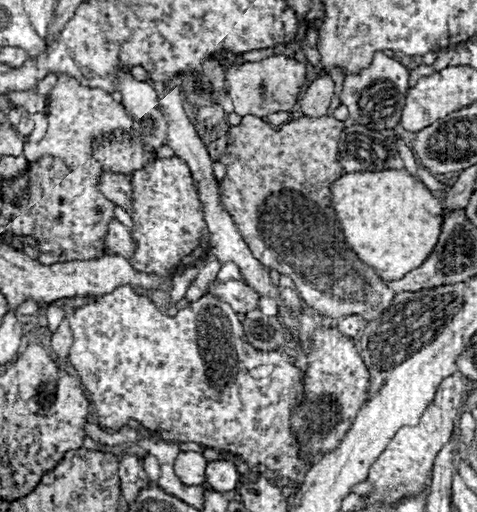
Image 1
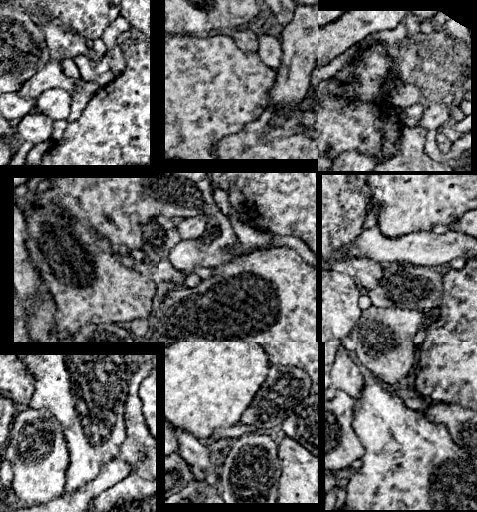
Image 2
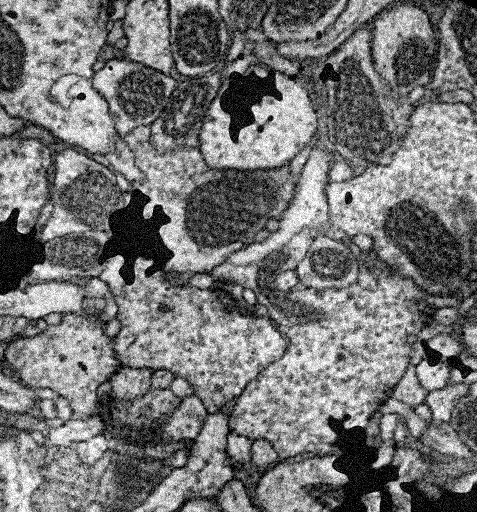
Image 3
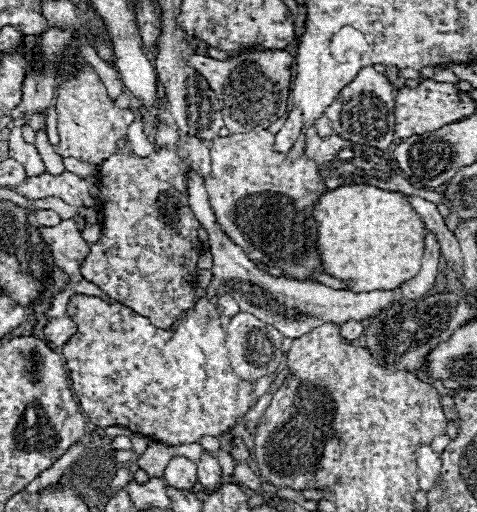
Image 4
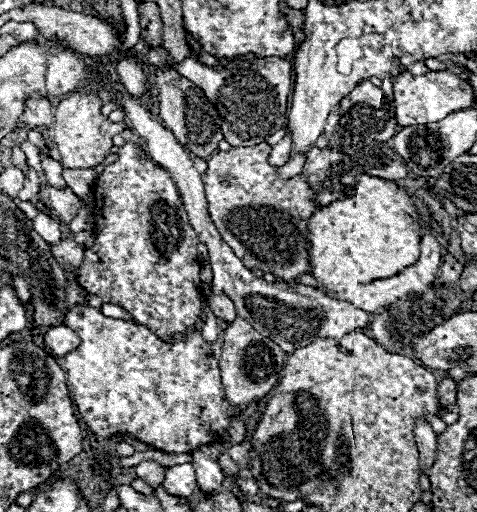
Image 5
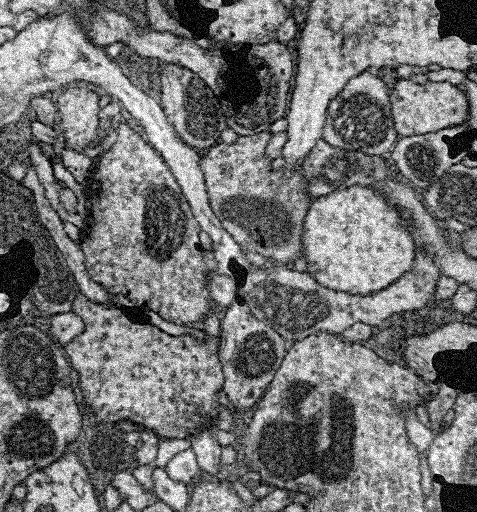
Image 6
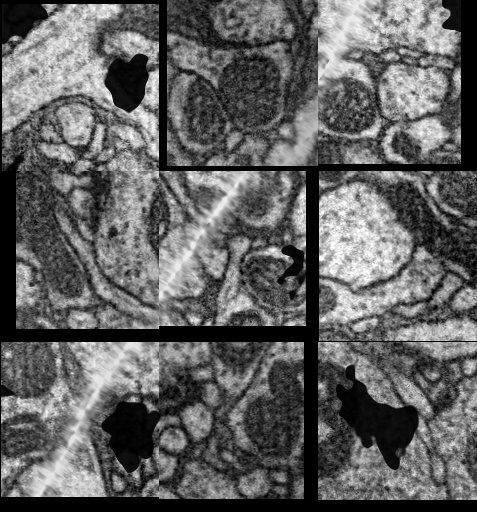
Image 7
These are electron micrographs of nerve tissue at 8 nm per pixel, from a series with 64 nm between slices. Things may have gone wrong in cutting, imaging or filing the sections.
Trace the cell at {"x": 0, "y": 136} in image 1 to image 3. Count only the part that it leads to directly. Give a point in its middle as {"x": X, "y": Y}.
{"x": 75, "y": 430}

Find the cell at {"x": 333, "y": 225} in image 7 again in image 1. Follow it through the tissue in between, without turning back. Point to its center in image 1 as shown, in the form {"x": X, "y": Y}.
{"x": 391, "y": 220}

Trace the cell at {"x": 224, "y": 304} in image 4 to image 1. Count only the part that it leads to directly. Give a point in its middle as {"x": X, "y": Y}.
{"x": 243, "y": 298}

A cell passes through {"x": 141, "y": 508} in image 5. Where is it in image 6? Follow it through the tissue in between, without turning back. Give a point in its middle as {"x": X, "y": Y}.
{"x": 130, "y": 490}

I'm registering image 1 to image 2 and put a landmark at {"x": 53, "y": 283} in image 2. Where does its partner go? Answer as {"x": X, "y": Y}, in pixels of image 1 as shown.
{"x": 351, "y": 418}

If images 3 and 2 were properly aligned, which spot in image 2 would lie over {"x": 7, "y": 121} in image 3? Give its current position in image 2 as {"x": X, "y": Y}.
{"x": 453, "y": 422}

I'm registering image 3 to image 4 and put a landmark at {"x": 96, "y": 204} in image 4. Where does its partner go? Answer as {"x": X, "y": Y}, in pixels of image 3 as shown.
{"x": 148, "y": 378}

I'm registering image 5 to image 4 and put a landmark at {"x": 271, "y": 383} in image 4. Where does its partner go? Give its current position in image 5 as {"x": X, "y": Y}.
{"x": 270, "y": 394}

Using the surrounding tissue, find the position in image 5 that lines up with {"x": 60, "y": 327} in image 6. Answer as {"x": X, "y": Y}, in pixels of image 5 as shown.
{"x": 59, "y": 338}

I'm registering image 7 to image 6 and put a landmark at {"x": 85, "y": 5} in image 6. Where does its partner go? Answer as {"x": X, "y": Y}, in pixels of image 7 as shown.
{"x": 81, "y": 16}

